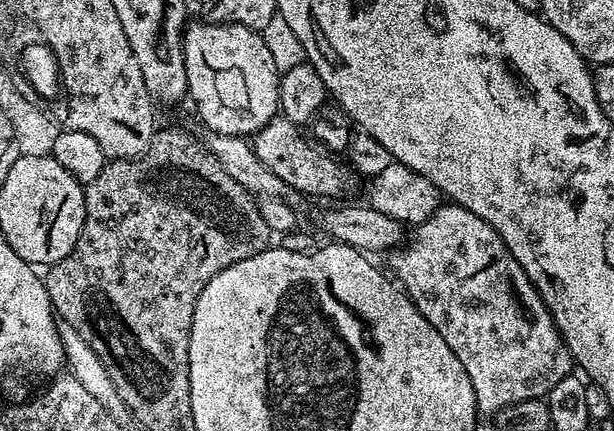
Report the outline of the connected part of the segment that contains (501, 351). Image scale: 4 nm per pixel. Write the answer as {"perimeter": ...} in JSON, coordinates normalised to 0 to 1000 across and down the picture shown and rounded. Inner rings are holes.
{"perimeter":[[[738,471],[715,473],[713,485],[697,510],[673,524],[664,557],[653,573],[643,575],[638,594],[642,594],[643,633],[640,640],[651,654],[653,668],[660,671],[663,684],[674,696],[674,708],[694,733],[697,749],[704,749],[704,759],[710,759],[710,768],[717,768],[717,777],[723,777],[723,796],[730,796],[730,805],[736,805],[743,833],[749,833],[749,842],[756,842],[756,861],[762,861],[762,879],[769,879],[769,907],[775,916],[780,961],[806,963],[824,940],[888,923],[896,903],[906,898],[906,889],[912,889],[920,875],[930,872],[932,858],[936,854],[935,831],[928,826],[925,805],[917,796],[915,775],[909,770],[906,749],[889,717],[881,684],[876,682],[873,666],[860,647],[853,619],[847,619],[844,603],[832,592],[831,575],[821,564],[818,548],[800,522],[788,517],[788,508],[769,499],[769,490],[762,490],[748,476]]]}

